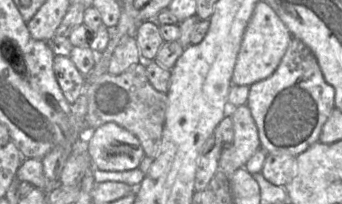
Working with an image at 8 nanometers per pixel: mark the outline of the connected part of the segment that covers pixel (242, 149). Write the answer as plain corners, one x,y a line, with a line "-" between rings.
244,104
235,107
230,114
233,121
234,137
231,143
232,156
220,171
229,178
260,149
257,126
249,107

